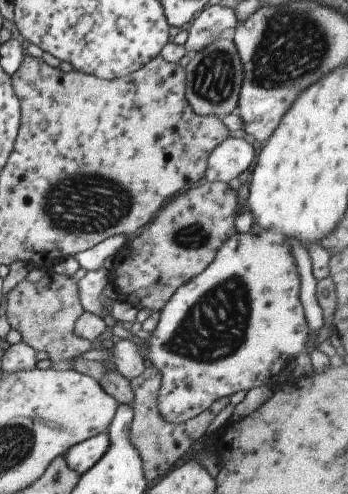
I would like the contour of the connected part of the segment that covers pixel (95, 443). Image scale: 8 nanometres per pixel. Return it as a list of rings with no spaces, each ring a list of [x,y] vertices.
[[[105,431],[72,445],[62,456],[65,457],[65,463],[71,471],[83,475],[94,463],[97,463],[108,447],[109,437]]]

